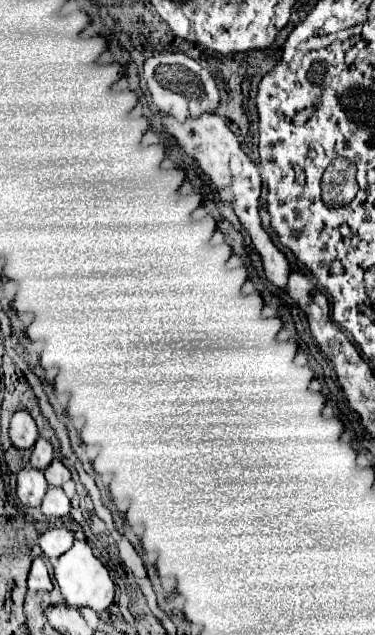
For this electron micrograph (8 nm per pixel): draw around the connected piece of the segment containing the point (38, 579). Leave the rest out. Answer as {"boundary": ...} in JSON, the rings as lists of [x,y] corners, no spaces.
{"boundary":[[[36,558],[32,562],[30,576],[28,576],[28,590],[34,590],[34,592],[40,592],[40,590],[48,592],[48,590],[52,590],[52,580],[50,580],[48,568],[46,568],[42,558]]]}

